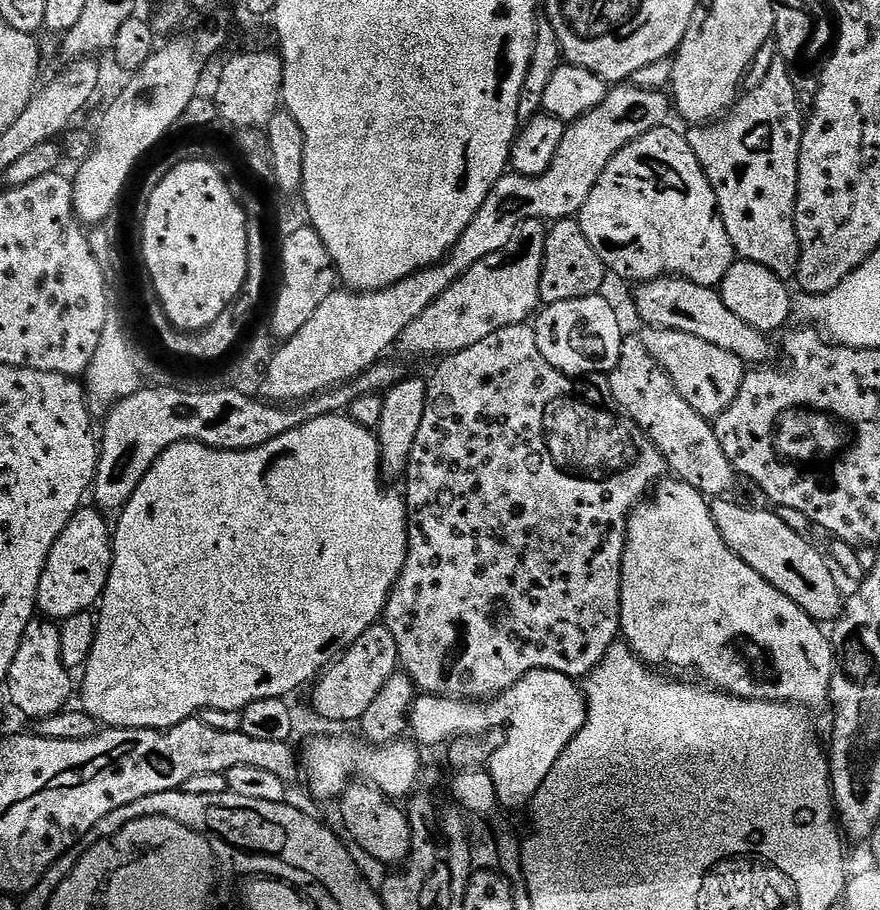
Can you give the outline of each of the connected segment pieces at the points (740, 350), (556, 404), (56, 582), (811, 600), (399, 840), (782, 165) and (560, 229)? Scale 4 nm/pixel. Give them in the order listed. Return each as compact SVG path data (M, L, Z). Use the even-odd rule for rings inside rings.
M661 276L659 280L641 283L636 292L636 312L650 328L669 328L682 330L682 334L694 334L694 338L702 338L705 342L714 342L714 346L722 346L722 350L730 350L730 354L738 354L748 366L764 366L772 356L772 344L765 333L754 330L754 326L746 326L734 310L726 310L726 302L722 302L716 288L698 286L694 282L679 276Z
M525 322L514 326L506 326L502 330L494 330L494 334L490 334L490 338L482 338L482 342L474 342L474 346L470 346L466 350L445 355L437 363L441 364L437 366L436 373L427 381L428 397L426 398L425 413L422 417L422 424L418 429L418 436L414 439L413 449L410 450L408 471L406 473L408 485L402 488L404 505L408 508L408 557L404 563L402 574L398 578L398 582L393 586L390 598L384 607L382 623L390 630L390 634L394 634L394 642L398 646L403 671L407 672L416 681L417 689L428 694L439 690L441 693L453 698L491 698L499 696L507 688L514 686L523 676L530 674L535 668L549 668L550 670L558 670L562 674L573 678L584 678L593 668L599 666L602 658L606 658L606 654L612 649L613 644L617 643L618 637L621 635L620 577L624 566L624 547L628 541L628 520L632 516L633 508L651 493L657 482L665 479L666 465L664 456L656 449L649 436L623 412L618 406L618 402L614 402L614 394L610 390L607 375L593 374L583 378L570 377L565 372L559 372L557 368L550 366L550 362L546 362L546 358L542 358L542 354L535 347L536 329L531 323ZM528 464L532 468L545 468L548 472L528 472ZM584 616L592 616L592 624Z
M82 506L73 514L66 530L62 530L62 534L58 534L58 542L54 542L54 546L50 550L50 558L42 570L42 578L38 582L36 607L47 619L63 622L74 614L82 614L99 605L112 569L112 534L113 529L110 527L109 517L99 508Z
M716 498L711 501L712 517L718 526L718 534L730 546L750 570L758 570L770 586L782 590L811 620L817 622L835 622L844 610L845 597L840 597L840 588L836 585L836 576L828 565L828 560L808 540L803 540L786 521L772 512L763 512L760 508L743 508L735 504L732 498Z
M353 782L348 785L347 788L344 789L344 794L343 796L339 797L338 800L338 805L340 804L340 820L342 823L344 823L344 828L346 831L348 831L348 836L347 839L351 841L353 845L354 843L357 844L358 847L361 848L362 851L365 852L366 855L369 856L370 859L372 860L381 860L382 863L384 864L396 864L392 866L400 866L407 861L408 856L412 853L412 827L410 826L410 822L408 821L408 813L405 811L403 807L399 808L397 801L393 799L391 796L387 796L385 792L382 790L378 790L377 788L374 787L373 784L367 783L367 782Z
M776 58L757 88L743 93L719 120L692 126L686 135L690 150L698 158L716 195L720 217L730 234L737 257L758 266L766 266L779 280L795 281L800 261L800 243L796 237L796 195L798 194L798 154L804 137L805 113L800 113L796 84L785 61Z
M579 219L557 220L548 228L540 279L540 298L545 305L595 296L601 291L604 276L606 277L606 269L602 258L594 254L594 246L590 246L586 234L582 234Z

